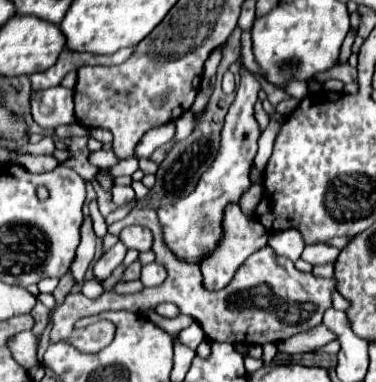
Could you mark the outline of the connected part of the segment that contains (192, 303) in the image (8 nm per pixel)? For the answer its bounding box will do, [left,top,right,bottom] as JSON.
[51,207,335,345]

